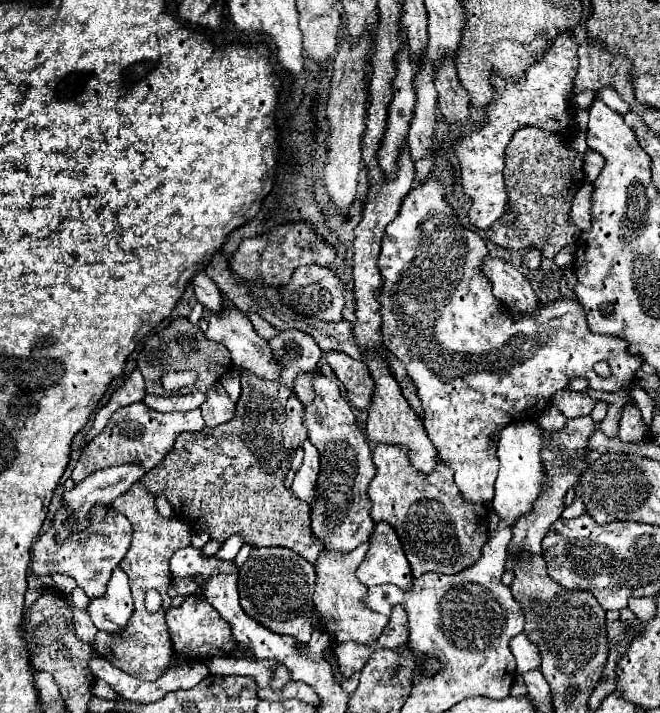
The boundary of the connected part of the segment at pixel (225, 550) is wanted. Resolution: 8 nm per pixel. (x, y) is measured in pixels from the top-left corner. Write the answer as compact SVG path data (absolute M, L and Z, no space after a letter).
M234 535L234 537L226 539L226 541L224 541L224 545L218 549L218 553L216 553L216 559L232 561L232 559L238 555L238 551L240 551L240 547L242 547L242 545L244 545L244 541L242 541L238 535Z

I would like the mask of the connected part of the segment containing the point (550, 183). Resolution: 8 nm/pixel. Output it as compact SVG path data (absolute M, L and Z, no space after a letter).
M524 127L514 133L506 147L504 159L504 183L508 193L508 205L516 213L516 219L508 225L504 219L492 223L486 231L488 239L504 249L536 247L544 257L554 257L562 247L578 241L582 233L570 217L572 199L584 183L580 153L560 133L546 129Z

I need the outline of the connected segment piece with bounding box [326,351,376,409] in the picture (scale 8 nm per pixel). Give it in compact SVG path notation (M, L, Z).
M328 351L326 353L326 363L332 367L336 377L344 383L348 391L348 401L356 409L368 409L370 401L374 397L374 379L370 377L370 371L364 361L356 361L348 357L346 353L338 351Z

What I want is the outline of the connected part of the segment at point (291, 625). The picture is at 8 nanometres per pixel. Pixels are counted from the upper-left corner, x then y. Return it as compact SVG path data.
M260 547L252 549L248 561L238 573L240 605L258 623L266 625L274 633L292 635L300 643L314 633L312 625L312 593L316 571L314 565L288 547Z

